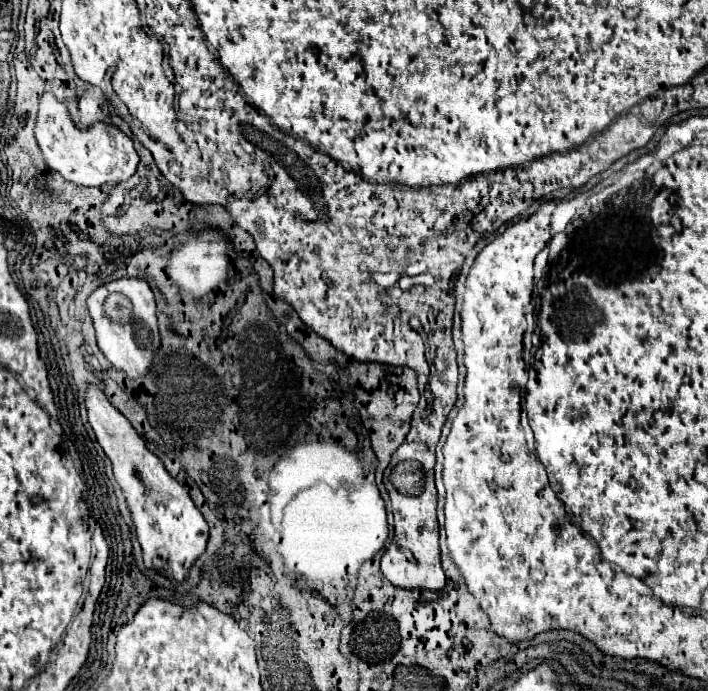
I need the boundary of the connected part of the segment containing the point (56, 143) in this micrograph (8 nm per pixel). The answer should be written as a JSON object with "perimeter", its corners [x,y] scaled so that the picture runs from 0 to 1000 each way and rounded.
{"perimeter":[[[65,133],[56,145],[51,200],[68,240],[85,249],[93,260],[113,269],[144,269],[169,266],[189,255],[195,240],[195,220],[184,197],[178,197],[167,182],[136,177],[136,182],[110,185],[96,165],[96,156],[73,136]]]}

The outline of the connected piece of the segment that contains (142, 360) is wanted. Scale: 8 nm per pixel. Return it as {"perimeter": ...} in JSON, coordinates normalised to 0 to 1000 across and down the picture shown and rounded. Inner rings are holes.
{"perimeter":[[[167,402],[158,408],[150,408],[144,414],[138,414],[127,431],[124,431],[124,449],[127,457],[133,463],[133,475],[136,475],[136,492],[141,507],[147,509],[147,515],[153,518],[153,524],[158,524],[161,533],[169,533],[172,538],[178,538],[184,547],[195,547],[201,541],[209,538],[212,518],[215,509],[223,504],[226,498],[226,486],[223,486],[223,475],[220,475],[220,463],[215,460],[215,420],[212,414],[201,405],[201,402]],[[158,423],[169,423],[175,425],[184,440],[186,440],[186,460],[181,466],[161,466],[150,457],[147,452],[147,434],[153,431],[153,425]]]}

